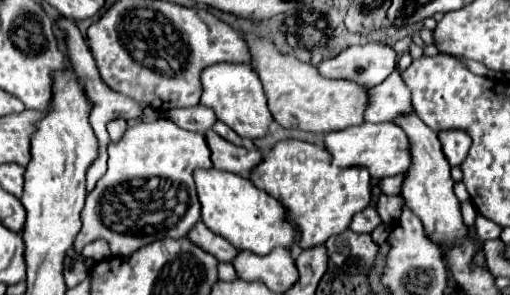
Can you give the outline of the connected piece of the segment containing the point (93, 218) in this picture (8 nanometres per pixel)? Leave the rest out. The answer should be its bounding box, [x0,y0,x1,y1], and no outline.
[75,117,211,255]

